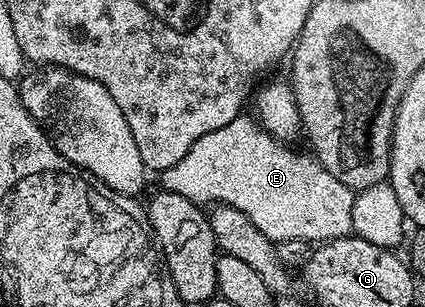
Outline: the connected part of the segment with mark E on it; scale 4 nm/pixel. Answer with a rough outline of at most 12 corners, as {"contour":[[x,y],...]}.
{"contour":[[241,115],[162,188],[276,243],[352,232],[356,194]]}

